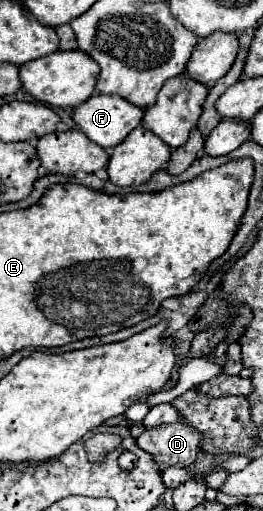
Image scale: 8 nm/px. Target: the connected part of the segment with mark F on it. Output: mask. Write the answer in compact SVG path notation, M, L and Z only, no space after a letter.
M94 94L74 108L74 122L98 146L114 148L120 144L140 122L144 112L126 102L122 96Z

